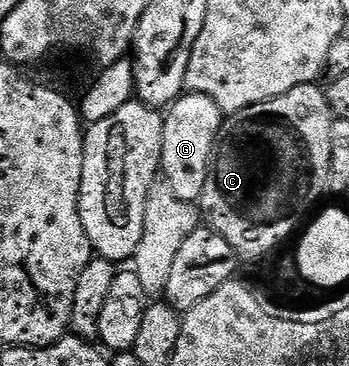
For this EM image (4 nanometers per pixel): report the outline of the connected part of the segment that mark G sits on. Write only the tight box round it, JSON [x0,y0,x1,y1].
[160,92,222,202]

